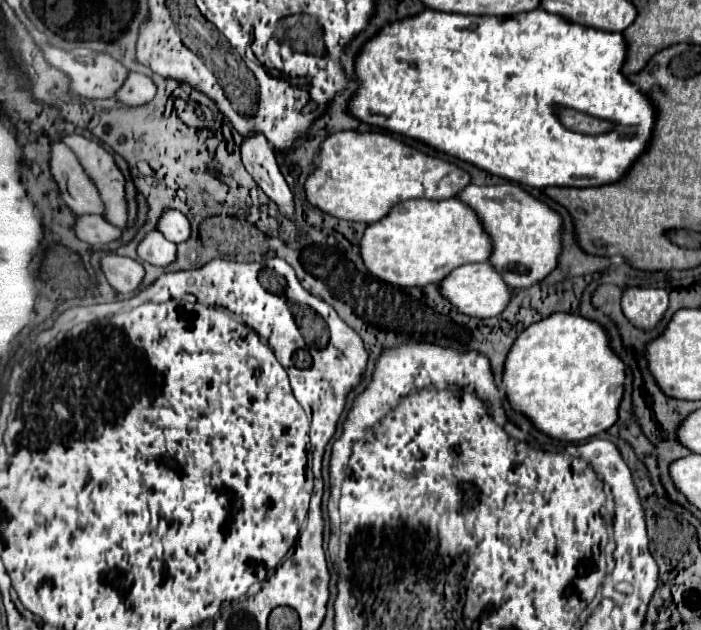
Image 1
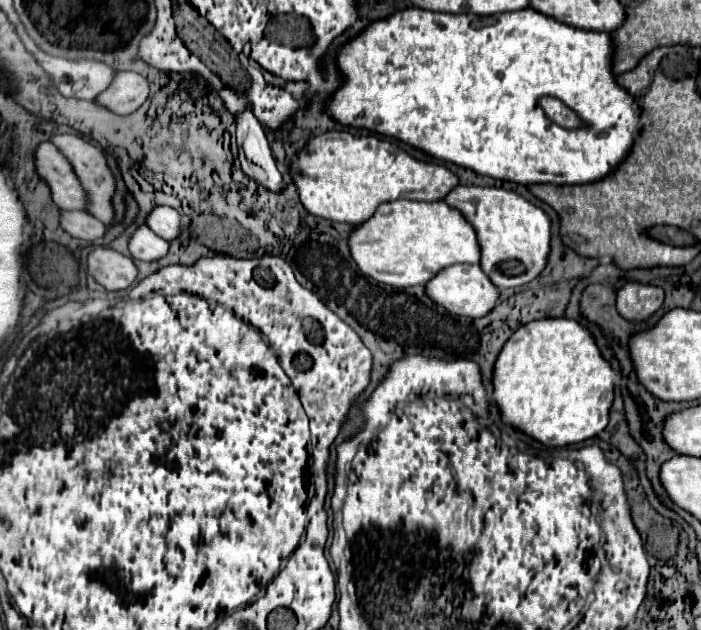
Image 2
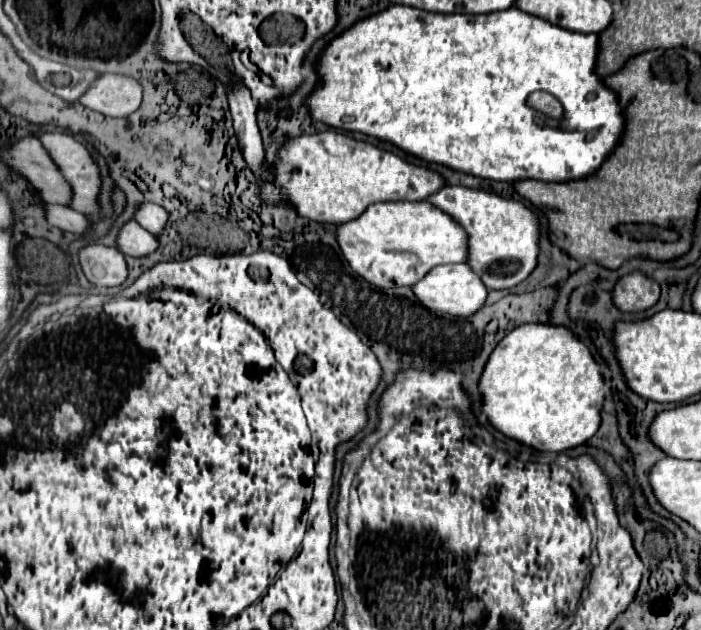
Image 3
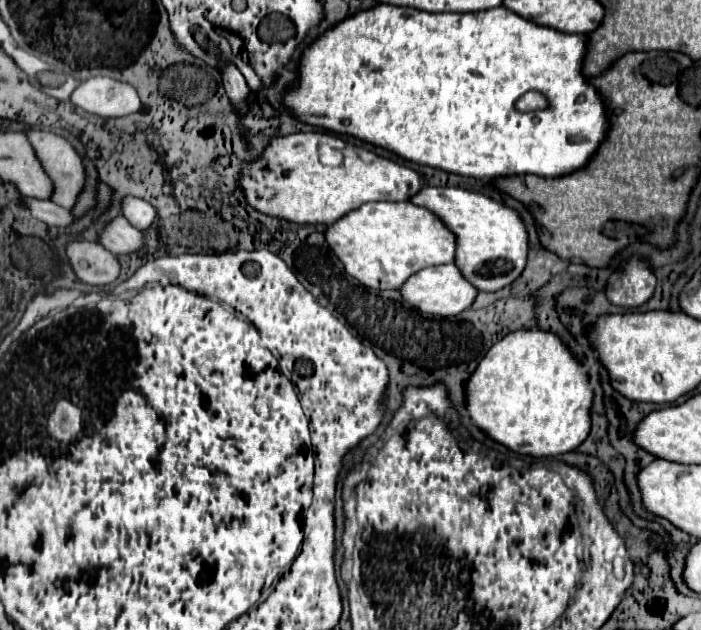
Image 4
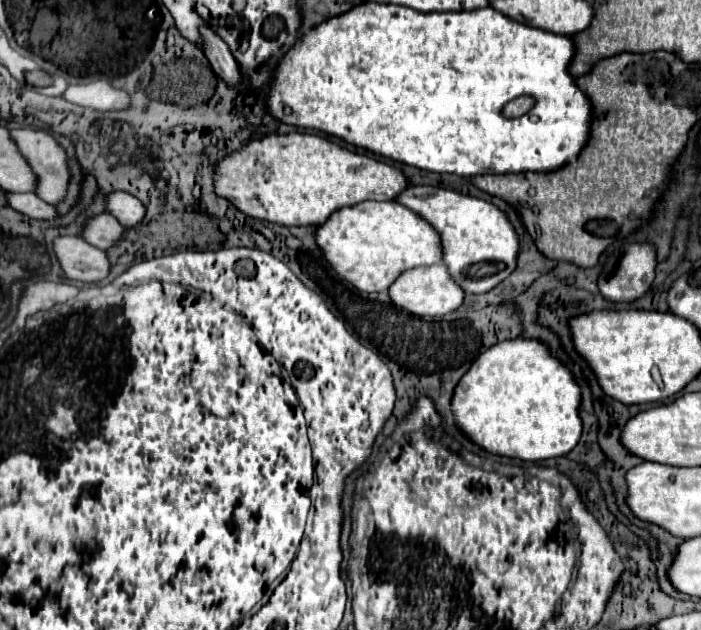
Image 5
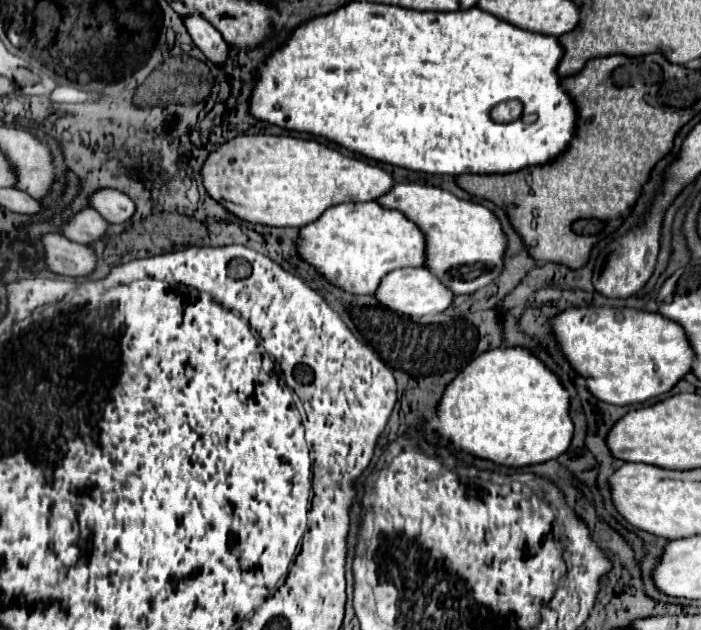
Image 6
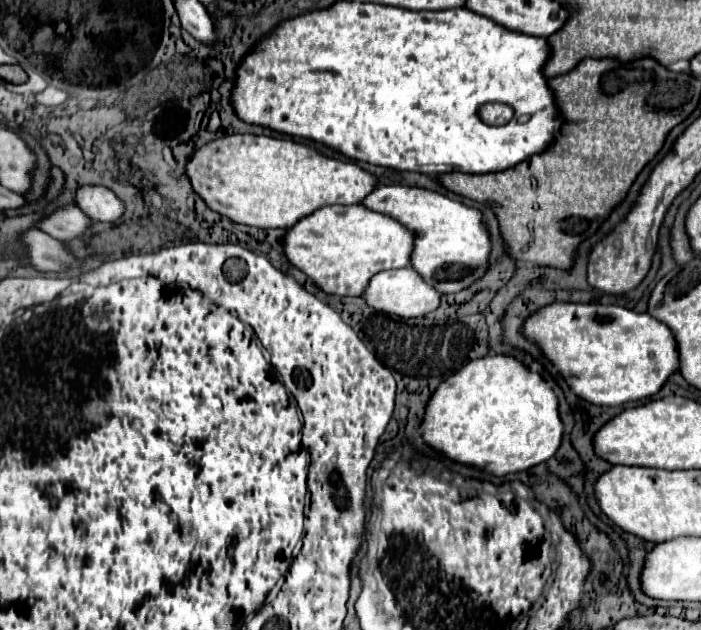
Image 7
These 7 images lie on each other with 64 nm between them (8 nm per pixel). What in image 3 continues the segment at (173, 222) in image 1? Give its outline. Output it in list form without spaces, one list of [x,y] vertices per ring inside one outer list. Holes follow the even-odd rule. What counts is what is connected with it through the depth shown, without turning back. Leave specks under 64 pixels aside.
[[[146,202],[146,204],[140,206],[140,210],[138,210],[138,214],[136,214],[136,222],[138,222],[142,228],[146,228],[148,232],[160,236],[160,234],[164,232],[164,228],[166,228],[168,216],[170,216],[168,210],[164,210],[162,206]]]

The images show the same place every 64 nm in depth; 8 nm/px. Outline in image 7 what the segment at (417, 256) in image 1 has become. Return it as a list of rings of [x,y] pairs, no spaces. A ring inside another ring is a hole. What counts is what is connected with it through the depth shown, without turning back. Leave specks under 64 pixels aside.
[[[362,204],[328,206],[306,216],[284,238],[288,260],[328,294],[362,296],[376,272],[410,266],[414,232],[398,220],[372,212]]]

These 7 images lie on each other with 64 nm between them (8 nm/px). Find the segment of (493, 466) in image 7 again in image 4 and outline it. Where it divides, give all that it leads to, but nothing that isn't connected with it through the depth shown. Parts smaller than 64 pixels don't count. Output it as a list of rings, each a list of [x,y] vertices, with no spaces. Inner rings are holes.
[[[516,330],[498,340],[466,384],[468,410],[490,438],[519,455],[556,457],[576,450],[592,428],[590,372],[556,332]]]

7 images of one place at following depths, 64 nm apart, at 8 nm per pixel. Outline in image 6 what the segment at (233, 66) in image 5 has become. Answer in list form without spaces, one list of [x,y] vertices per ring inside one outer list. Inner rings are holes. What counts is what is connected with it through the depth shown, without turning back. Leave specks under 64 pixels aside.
[[[194,16],[194,18],[186,18],[184,26],[188,30],[188,34],[192,36],[194,44],[204,52],[204,56],[216,64],[218,68],[224,68],[228,62],[228,54],[230,48],[224,42],[222,34],[210,24],[206,22],[202,16]]]

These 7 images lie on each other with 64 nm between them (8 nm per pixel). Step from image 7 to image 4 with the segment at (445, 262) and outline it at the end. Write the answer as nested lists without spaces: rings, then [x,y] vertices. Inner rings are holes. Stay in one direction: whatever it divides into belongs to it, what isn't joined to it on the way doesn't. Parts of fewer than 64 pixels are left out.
[[[422,188],[410,202],[418,206],[430,208],[444,224],[456,234],[458,250],[456,250],[456,266],[462,274],[482,292],[496,292],[512,284],[518,276],[522,276],[528,264],[530,240],[524,220],[518,210],[496,202],[490,196],[480,192],[470,192],[464,188]]]

